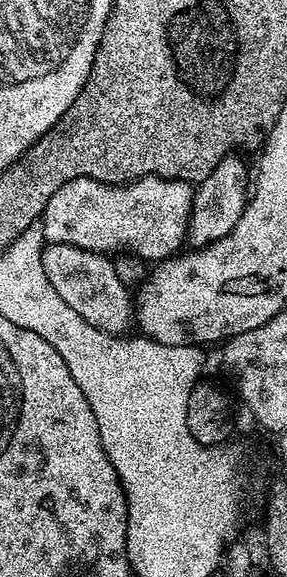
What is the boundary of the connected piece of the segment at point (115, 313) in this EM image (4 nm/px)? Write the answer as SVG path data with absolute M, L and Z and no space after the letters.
M48 244L42 252L42 270L50 278L50 286L58 290L58 298L81 316L90 326L111 336L124 336L134 324L134 296L116 273L107 255L87 252L85 248L69 244Z

